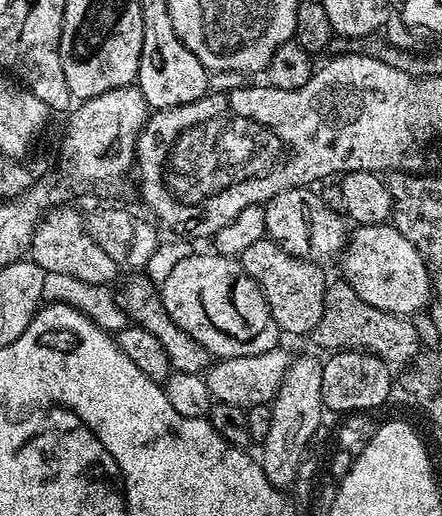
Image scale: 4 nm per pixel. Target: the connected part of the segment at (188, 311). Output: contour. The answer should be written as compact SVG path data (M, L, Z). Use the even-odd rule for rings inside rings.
M194 253L175 266L167 279L160 283L159 290L171 321L175 321L175 325L179 325L183 333L191 333L191 337L195 337L195 341L199 341L199 345L203 345L210 356L217 359L251 357L255 353L267 353L278 346L279 328L275 317L271 317L271 309L259 285L245 272L236 258L216 253Z

